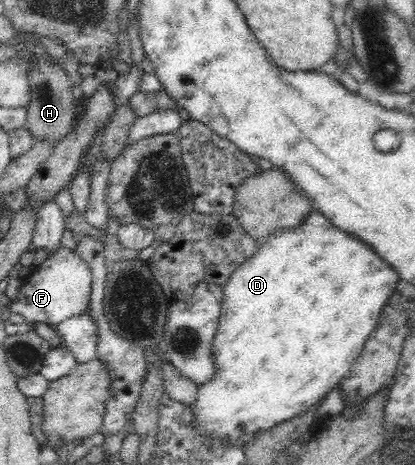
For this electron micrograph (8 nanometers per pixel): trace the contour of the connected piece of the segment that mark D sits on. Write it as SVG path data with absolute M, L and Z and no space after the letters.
M316 209L311 212L311 215L301 224L300 228L277 230L271 234L263 245L257 247L253 257L245 260L237 270L234 270L222 286L224 295L223 302L221 302L221 314L211 345L216 371L211 380L196 386L195 400L187 404L193 413L194 429L206 438L214 438L214 440L218 438L226 444L246 447L246 444L251 442L253 438L257 438L259 434L263 434L263 432L271 430L273 426L287 422L287 420L307 412L309 408L313 408L320 399L324 399L333 388L338 386L342 378L349 374L351 365L361 354L367 337L379 322L381 310L387 304L387 299L395 290L399 279L395 269L377 257L369 245L347 235L341 231L341 228L331 225L331 222L327 221L327 218L323 217Z

